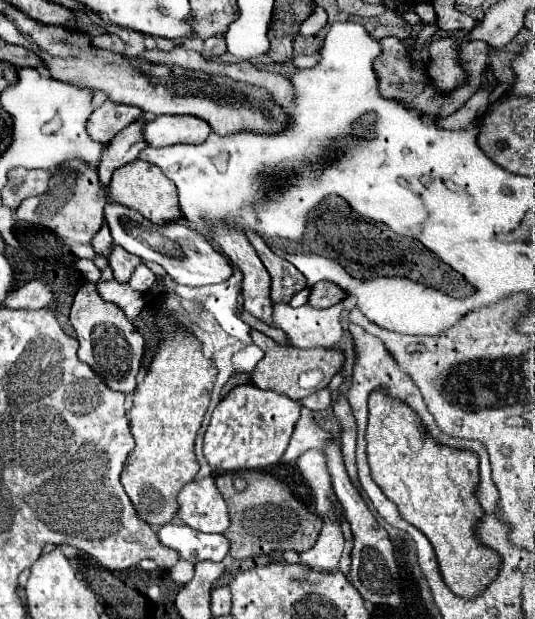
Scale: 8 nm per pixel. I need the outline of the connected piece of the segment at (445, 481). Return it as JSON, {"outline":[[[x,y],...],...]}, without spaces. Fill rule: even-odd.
{"outline":[[[376,390],[368,400],[368,464],[372,480],[382,492],[398,504],[404,520],[414,524],[432,542],[440,572],[454,594],[472,598],[498,572],[498,554],[476,542],[474,524],[478,522],[480,504],[474,498],[478,484],[478,456],[474,452],[438,446],[426,432],[424,424],[400,400],[388,398]]]}

